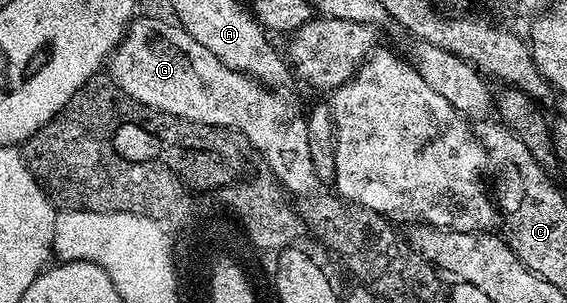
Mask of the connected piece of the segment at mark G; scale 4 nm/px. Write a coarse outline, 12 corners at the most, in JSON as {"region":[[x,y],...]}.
{"region":[[136,17],[110,81],[238,130],[284,191],[316,189],[306,117],[182,26]]}

